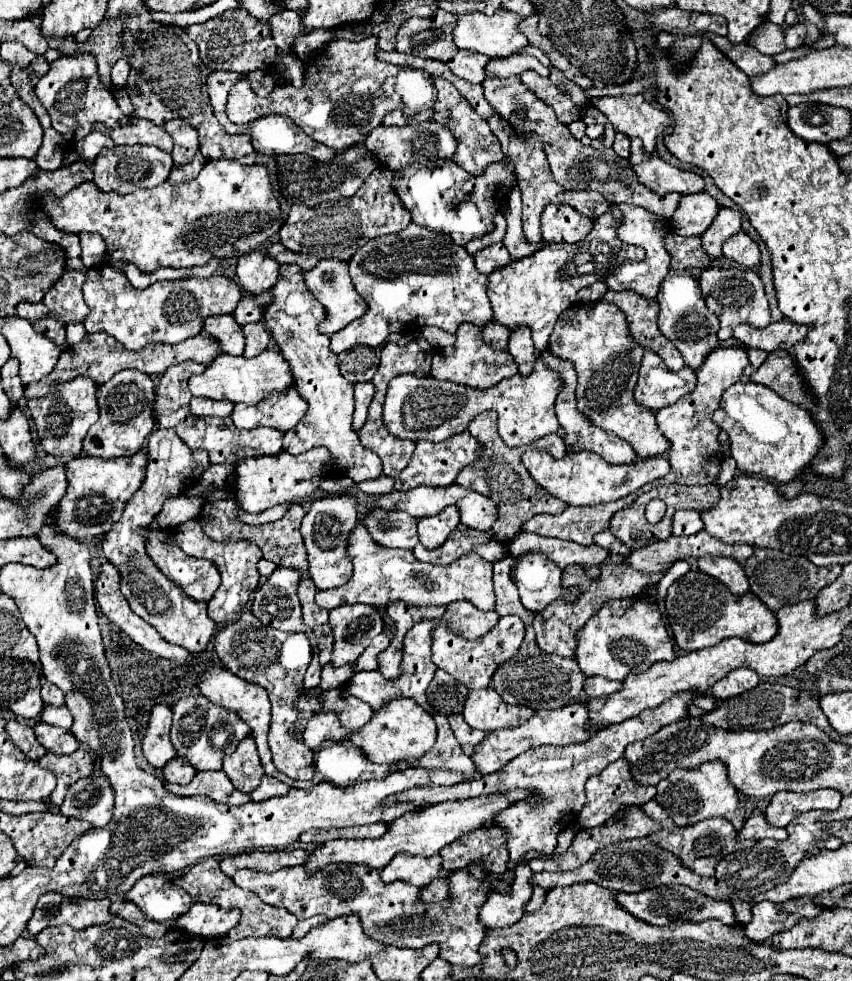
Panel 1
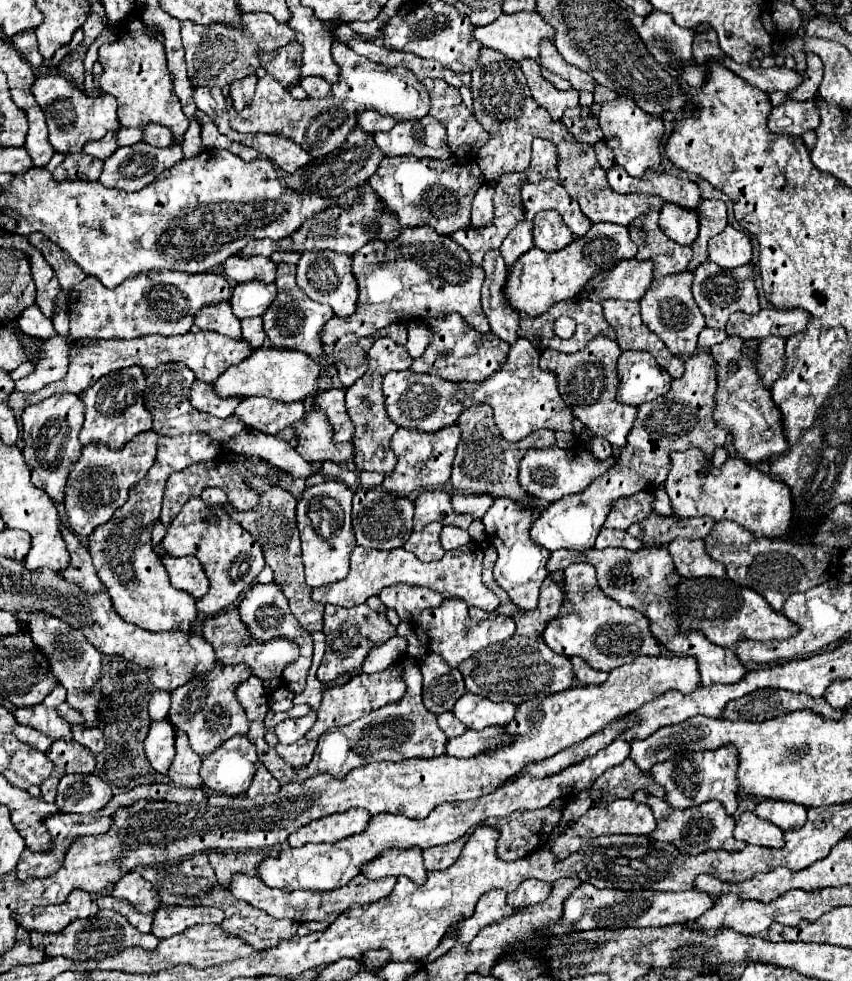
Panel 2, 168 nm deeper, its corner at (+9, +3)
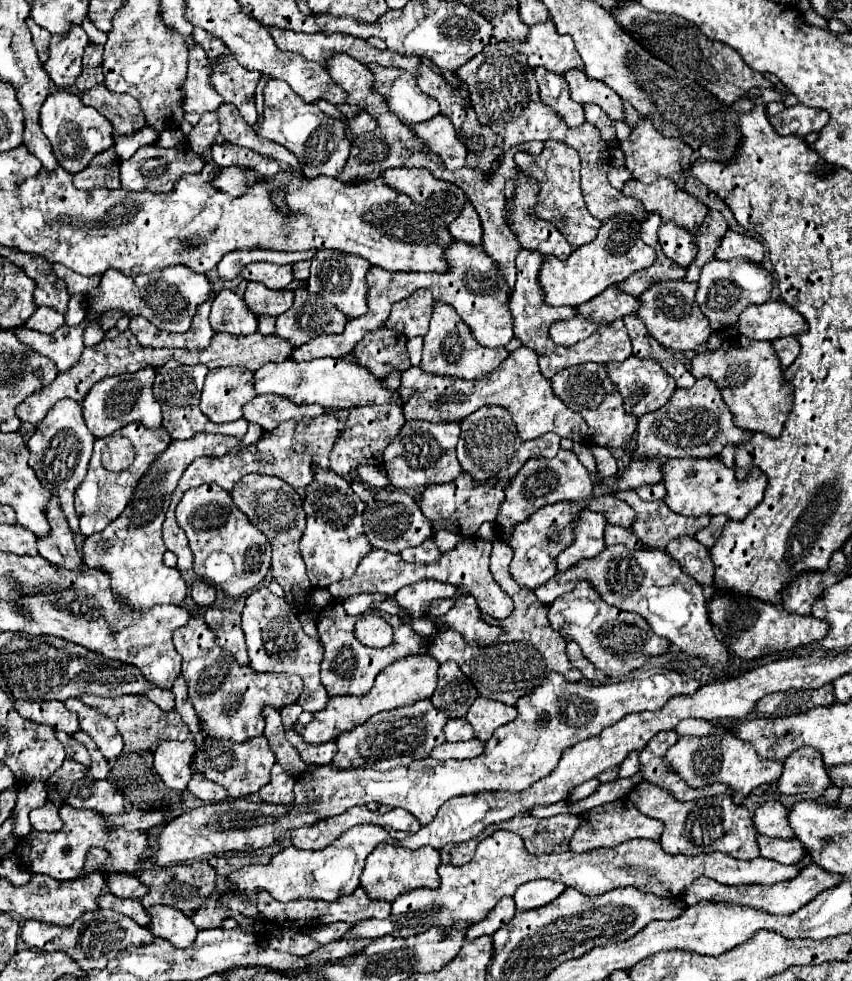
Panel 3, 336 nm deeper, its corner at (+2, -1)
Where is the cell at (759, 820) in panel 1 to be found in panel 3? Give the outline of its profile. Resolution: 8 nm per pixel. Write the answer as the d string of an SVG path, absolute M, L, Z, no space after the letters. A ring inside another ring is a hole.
M759 834L757 844L759 844L759 852L763 858L771 858L781 864L795 864L801 860L805 852L805 846L797 838L781 840L781 838L767 838Z

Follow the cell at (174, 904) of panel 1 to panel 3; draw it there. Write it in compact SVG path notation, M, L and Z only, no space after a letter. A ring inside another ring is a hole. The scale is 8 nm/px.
M127 874L107 876L107 884L109 884L109 892L113 892L119 898L141 900L149 892L149 888L145 884L141 884L137 876L127 876Z

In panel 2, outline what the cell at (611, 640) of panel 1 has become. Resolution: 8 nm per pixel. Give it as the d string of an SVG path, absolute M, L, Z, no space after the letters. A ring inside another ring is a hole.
M578 562L564 570L562 576L564 602L560 614L546 626L544 642L550 650L564 656L580 656L592 668L620 668L634 662L638 656L660 656L658 640L648 632L648 622L640 612L624 608L608 600L596 584L596 570L590 564Z

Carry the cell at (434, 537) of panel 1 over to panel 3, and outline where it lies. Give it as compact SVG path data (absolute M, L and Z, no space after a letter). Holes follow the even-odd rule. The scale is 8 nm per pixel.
M461 472L461 476L449 484L427 486L419 502L419 508L429 518L433 532L449 530L461 536L473 536L483 522L495 522L501 502L503 502L503 488L477 484L471 480L469 474Z

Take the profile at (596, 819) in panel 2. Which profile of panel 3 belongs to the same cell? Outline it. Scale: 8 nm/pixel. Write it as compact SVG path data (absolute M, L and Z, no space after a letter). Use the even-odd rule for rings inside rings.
M619 798L615 802L609 802L609 804L603 804L603 806L597 806L597 808L591 808L587 812L583 812L579 816L581 824L579 828L575 830L573 838L571 838L571 844L569 844L569 850L573 852L585 852L585 850L591 850L591 848L599 848L599 846L617 846L625 840L631 840L631 838L649 838L649 840L659 840L661 832L663 832L663 822L657 820L657 818L649 818L645 814L641 814L629 798Z

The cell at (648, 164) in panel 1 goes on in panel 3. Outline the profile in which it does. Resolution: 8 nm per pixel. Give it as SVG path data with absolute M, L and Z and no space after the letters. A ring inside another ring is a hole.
M631 178L621 192L643 202L647 212L659 212L663 222L673 220L687 230L697 228L707 216L707 206L687 190L677 188L669 178L659 178L651 184L641 184Z

